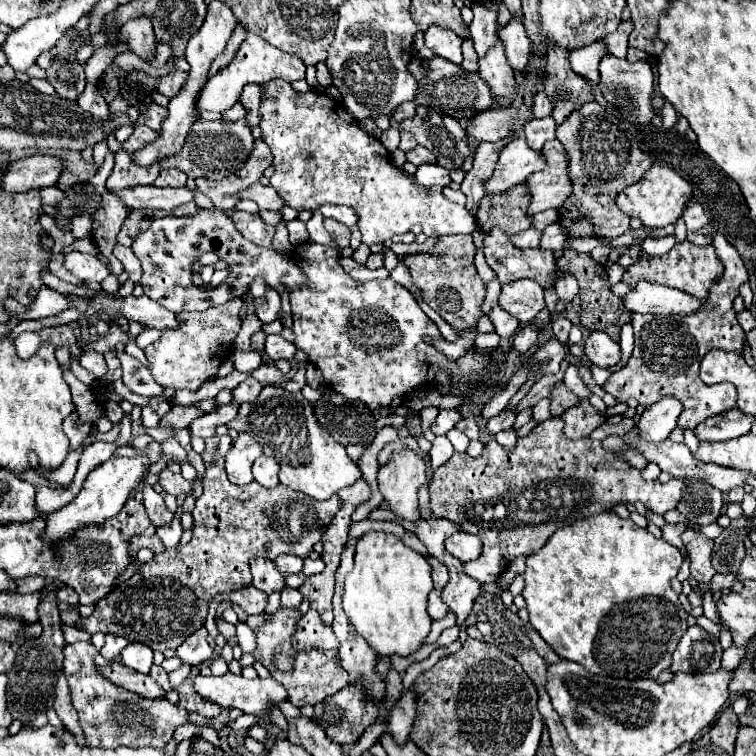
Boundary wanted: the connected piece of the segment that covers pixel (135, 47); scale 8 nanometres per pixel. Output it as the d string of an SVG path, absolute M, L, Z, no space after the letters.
M148 18L128 20L122 26L120 42L126 42L130 46L130 50L136 56L140 56L142 60L154 56L154 52L156 52L156 40L154 40L154 32L152 32L152 22Z

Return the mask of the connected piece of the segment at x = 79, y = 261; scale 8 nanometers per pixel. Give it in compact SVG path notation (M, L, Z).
M78 250L66 254L66 268L78 280L90 280L90 282L102 282L110 274L108 268L96 256L90 256Z

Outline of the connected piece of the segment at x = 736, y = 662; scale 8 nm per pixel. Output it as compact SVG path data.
M730 646L730 648L724 650L724 654L722 654L722 668L724 668L724 670L734 670L736 666L740 666L744 654L746 654L746 650L740 650L740 648L736 648L736 646Z

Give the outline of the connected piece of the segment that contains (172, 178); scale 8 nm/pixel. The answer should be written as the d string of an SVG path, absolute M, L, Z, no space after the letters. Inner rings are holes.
M168 168L168 170L162 170L160 176L156 178L156 186L164 188L164 186L172 186L172 188L180 188L180 186L186 186L186 174L180 172L178 168Z

